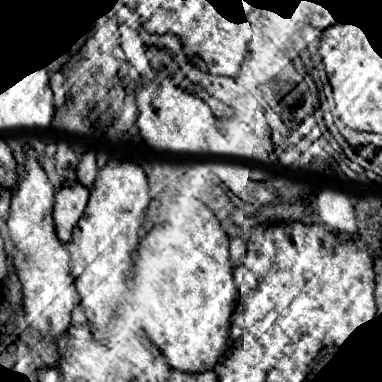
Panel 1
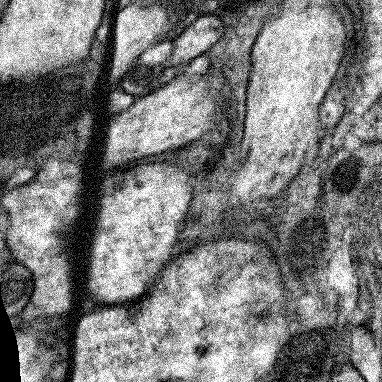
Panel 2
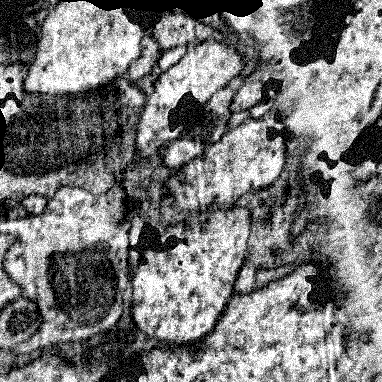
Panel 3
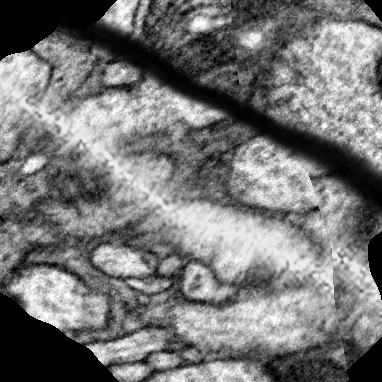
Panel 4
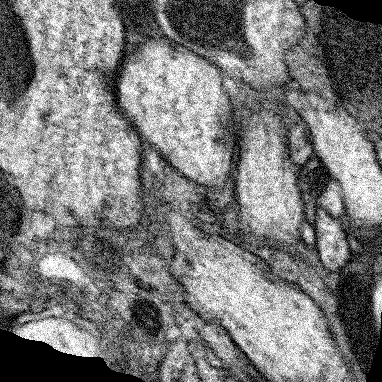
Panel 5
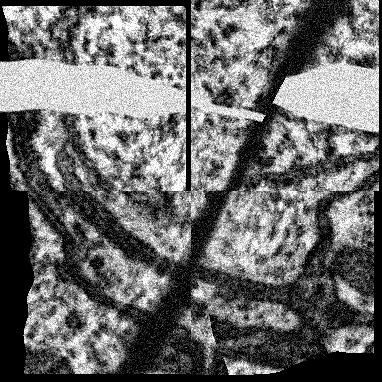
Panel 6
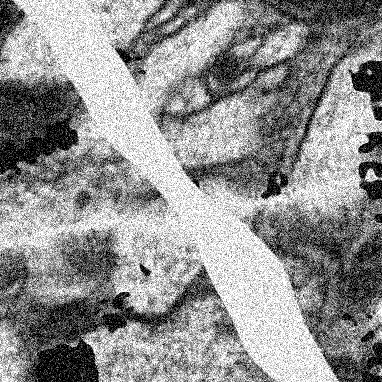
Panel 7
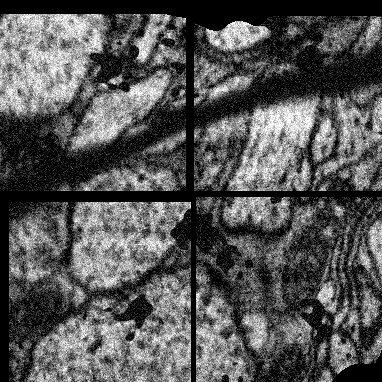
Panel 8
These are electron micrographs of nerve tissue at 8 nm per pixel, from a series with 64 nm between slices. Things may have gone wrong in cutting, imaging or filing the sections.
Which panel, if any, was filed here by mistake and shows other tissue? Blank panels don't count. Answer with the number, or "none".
6

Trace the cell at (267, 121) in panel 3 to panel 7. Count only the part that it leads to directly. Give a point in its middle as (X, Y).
(229, 130)

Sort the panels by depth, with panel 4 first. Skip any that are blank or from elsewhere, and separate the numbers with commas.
4, 1, 8, 7, 2, 5, 3

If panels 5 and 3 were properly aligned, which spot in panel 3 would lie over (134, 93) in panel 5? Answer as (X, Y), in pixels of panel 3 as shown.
(185, 325)

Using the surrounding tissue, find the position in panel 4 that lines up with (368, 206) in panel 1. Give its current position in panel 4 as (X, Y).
(256, 2)

